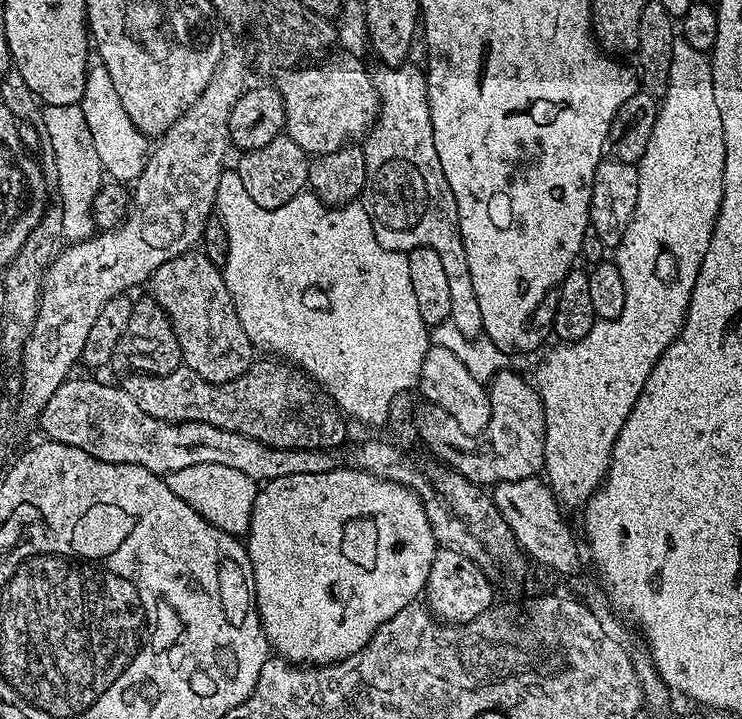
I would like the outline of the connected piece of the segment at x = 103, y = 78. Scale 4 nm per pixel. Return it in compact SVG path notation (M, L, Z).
M96 62L89 67L79 105L86 118L86 126L90 126L90 138L94 138L94 150L98 150L98 158L105 173L116 182L134 182L148 161L150 140L126 114L118 98L118 90L114 90L114 82L110 82L110 74L104 64Z

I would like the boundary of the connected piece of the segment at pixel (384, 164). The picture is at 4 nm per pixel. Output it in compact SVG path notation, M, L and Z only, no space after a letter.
M405 62L396 68L380 66L377 72L371 73L372 85L376 88L376 93L380 99L380 112L376 115L376 123L372 125L370 134L365 135L362 140L362 151L364 153L364 169L366 170L366 182L362 193L362 203L366 214L372 223L372 229L376 235L376 241L386 250L391 252L412 252L415 248L429 248L442 258L442 270L446 270L446 278L450 281L450 321L457 327L458 331L467 338L476 338L484 332L482 322L482 310L478 310L478 298L474 294L474 282L470 278L470 266L466 262L466 250L460 237L460 219L458 218L458 206L454 198L454 190L450 190L450 182L446 182L446 174L442 170L442 162L438 162L438 150L434 146L434 134L432 133L432 111L428 105L428 77L423 71L420 72L412 65L412 62Z

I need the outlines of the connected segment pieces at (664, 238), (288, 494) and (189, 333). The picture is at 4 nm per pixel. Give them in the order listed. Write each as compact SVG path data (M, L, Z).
M683 38L677 39L672 45L672 65L668 75L668 89L662 94L662 103L658 108L658 119L654 122L654 130L650 134L650 142L646 142L646 150L642 154L640 163L636 169L638 174L638 202L632 215L630 226L626 234L614 249L614 263L616 269L622 274L622 286L626 294L626 302L622 306L622 314L613 320L597 319L592 329L581 338L556 346L552 353L540 364L536 372L534 387L540 394L540 400L544 404L544 429L546 431L546 483L552 489L556 499L565 509L581 507L582 502L596 491L598 482L603 481L604 473L608 469L608 463L612 460L612 447L618 438L618 430L626 422L630 410L634 410L634 402L638 394L642 394L642 386L646 378L654 370L656 360L671 344L680 332L680 326L684 322L684 316L688 313L690 294L694 290L694 282L698 278L698 270L702 266L702 258L706 254L706 246L710 246L712 231L718 218L718 210L722 202L722 190L724 189L724 135L722 134L722 118L718 114L718 102L714 102L714 82L712 81L712 61L703 52L690 46Z
M337 466L326 473L290 474L277 480L267 481L259 489L253 504L246 547L252 563L254 599L256 610L260 613L260 625L264 627L264 637L268 639L271 651L277 657L301 666L336 664L339 660L350 658L350 654L358 654L358 650L362 650L362 646L366 646L372 635L386 622L390 622L390 618L394 618L398 610L421 599L426 582L430 578L430 562L434 562L434 554L438 551L436 539L430 530L426 510L422 510L420 498L408 488L384 481L356 466L352 468Z
M193 250L178 258L170 258L170 262L162 262L158 270L150 273L153 296L151 299L159 311L161 308L172 319L172 328L176 331L177 338L180 339L180 352L184 355L183 363L202 378L206 378L206 382L225 384L238 379L243 372L247 372L252 367L254 345L238 318L232 295L224 281L223 271L211 260L211 255L205 255L203 256L200 250Z

